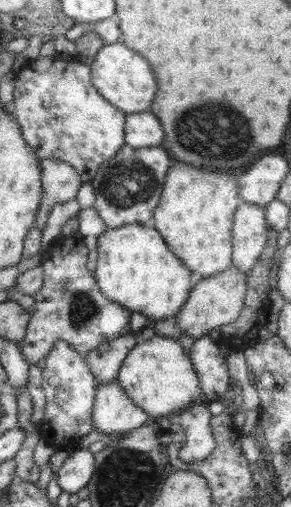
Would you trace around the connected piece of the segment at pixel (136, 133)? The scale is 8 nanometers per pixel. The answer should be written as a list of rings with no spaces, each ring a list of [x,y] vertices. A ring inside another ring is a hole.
[[[152,111],[127,113],[124,122],[124,142],[136,147],[160,147],[164,143],[164,129]]]

